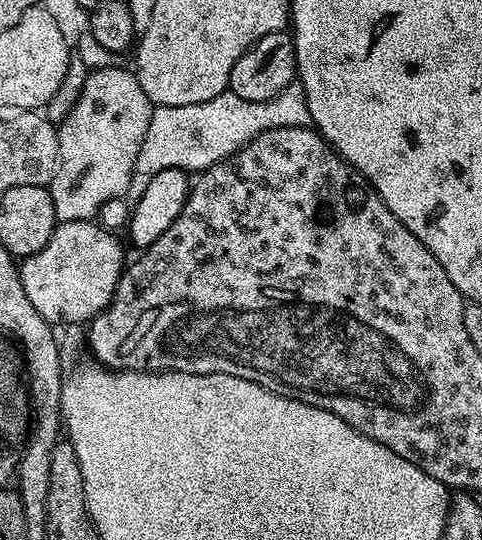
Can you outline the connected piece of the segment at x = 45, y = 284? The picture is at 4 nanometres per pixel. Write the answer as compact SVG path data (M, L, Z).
M82 219L68 223L56 222L55 231L49 237L46 245L37 253L26 256L18 264L18 270L21 285L24 286L30 304L49 324L83 322L83 324L86 324L109 305L124 266L123 247L119 244L118 237L113 232L98 227L95 221Z

